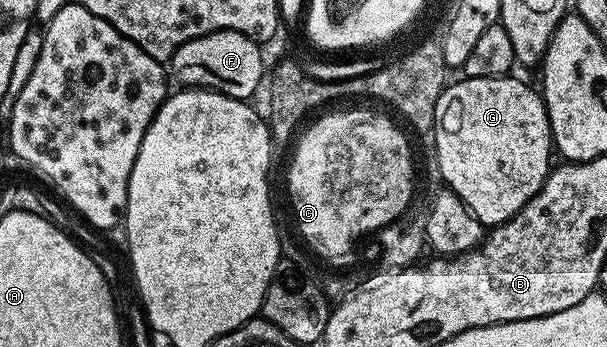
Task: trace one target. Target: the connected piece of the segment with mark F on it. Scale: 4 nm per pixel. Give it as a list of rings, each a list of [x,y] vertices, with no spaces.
[[[220,30],[219,32],[209,32],[208,34],[204,34],[200,38],[192,38],[188,42],[184,42],[183,44],[181,44],[172,54],[172,58],[168,61],[168,68],[172,73],[173,79],[175,76],[175,78],[179,80],[179,85],[185,86],[187,88],[208,88],[212,92],[219,92],[220,94],[231,96],[232,98],[236,98],[237,100],[249,101],[251,99],[250,95],[252,95],[253,92],[261,86],[261,84],[263,87],[264,73],[267,71],[266,64],[264,61],[262,61],[262,52],[258,48],[261,48],[259,41],[248,38],[247,36],[245,36],[244,34],[240,34],[236,30]]]

